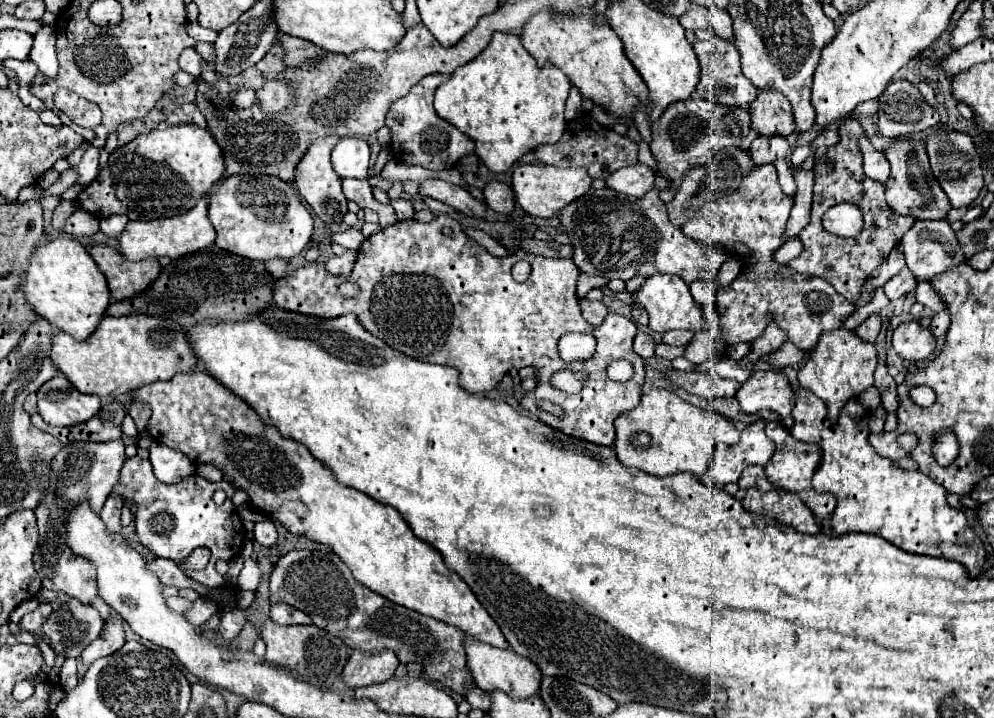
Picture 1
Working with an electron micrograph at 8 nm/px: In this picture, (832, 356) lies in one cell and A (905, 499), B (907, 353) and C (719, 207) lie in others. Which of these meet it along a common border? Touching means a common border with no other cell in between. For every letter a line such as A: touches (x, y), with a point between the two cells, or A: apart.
A: touches (827, 404)
B: apart
C: touches (821, 334)

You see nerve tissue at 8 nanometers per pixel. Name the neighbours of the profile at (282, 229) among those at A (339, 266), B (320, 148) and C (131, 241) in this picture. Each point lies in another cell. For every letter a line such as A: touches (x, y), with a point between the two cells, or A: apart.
A: apart
B: touches (308, 207)
C: touches (210, 221)

